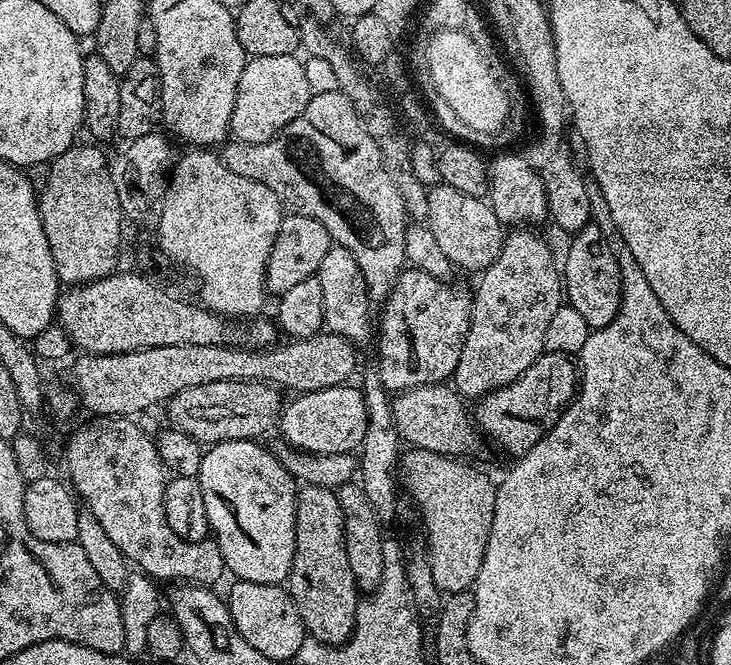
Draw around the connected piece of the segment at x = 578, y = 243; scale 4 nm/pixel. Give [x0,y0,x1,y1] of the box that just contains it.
[562,222,622,329]

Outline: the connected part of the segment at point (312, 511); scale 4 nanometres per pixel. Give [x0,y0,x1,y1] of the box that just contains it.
[286,485,358,644]

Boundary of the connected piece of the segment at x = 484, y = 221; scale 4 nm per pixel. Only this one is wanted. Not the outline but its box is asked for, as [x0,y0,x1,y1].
[426,182,506,274]

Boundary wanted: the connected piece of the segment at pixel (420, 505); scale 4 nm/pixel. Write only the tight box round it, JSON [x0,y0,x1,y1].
[398,447,496,593]

